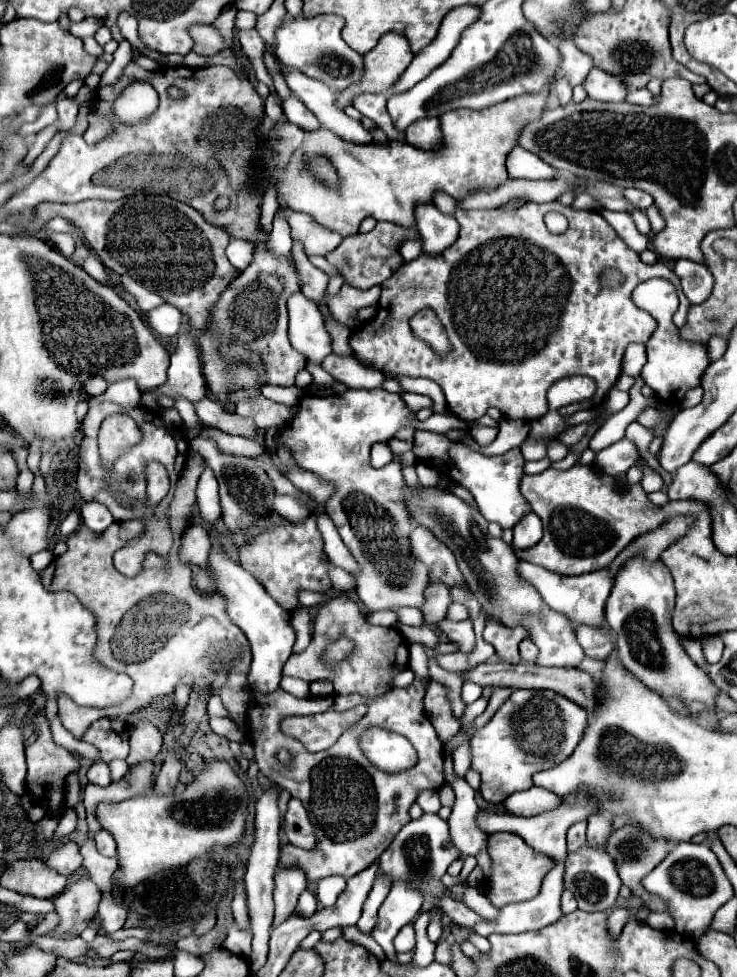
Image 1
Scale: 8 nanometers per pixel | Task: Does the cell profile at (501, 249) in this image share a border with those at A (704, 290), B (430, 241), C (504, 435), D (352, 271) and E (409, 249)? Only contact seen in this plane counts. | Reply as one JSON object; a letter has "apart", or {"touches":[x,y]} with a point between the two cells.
{"A":{"touches":[678,278]},"B":{"touches":[451,244]},"C":{"touches":[515,419]},"D":{"touches":[392,273]},"E":{"touches":[414,259]}}

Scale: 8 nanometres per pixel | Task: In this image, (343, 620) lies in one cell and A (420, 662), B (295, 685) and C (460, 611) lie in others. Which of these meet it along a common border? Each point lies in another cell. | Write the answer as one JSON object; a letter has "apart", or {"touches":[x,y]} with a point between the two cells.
{"A":{"touches":[409,656]},"B":{"touches":[297,677]},"C":"apart"}

